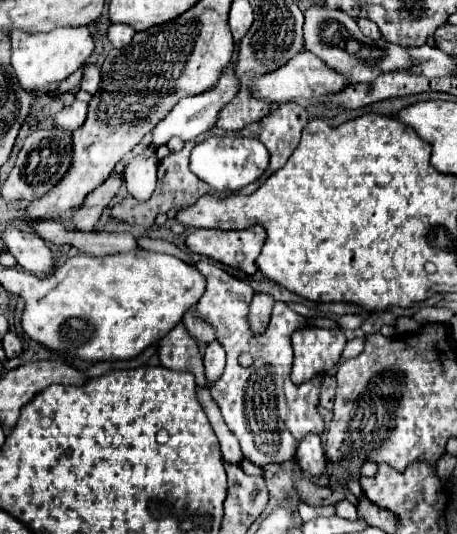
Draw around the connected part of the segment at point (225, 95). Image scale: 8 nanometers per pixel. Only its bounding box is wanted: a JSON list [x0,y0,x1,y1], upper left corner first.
[151,61,239,145]

